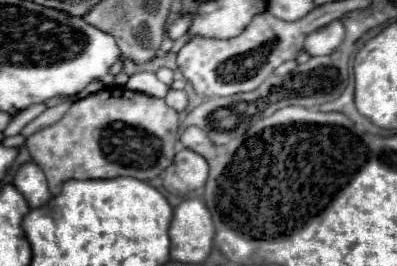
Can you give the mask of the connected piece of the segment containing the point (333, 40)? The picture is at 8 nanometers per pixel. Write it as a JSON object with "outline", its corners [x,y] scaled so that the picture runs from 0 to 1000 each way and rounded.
{"outline":[[[846,75],[846,83],[831,83],[826,98],[786,120],[771,143],[766,188],[786,211],[816,211],[816,203],[841,195],[861,150],[866,150],[866,90],[861,90],[861,75]]]}

